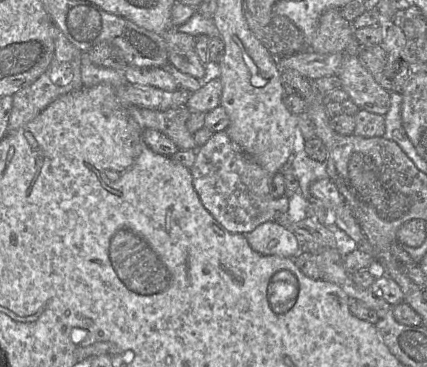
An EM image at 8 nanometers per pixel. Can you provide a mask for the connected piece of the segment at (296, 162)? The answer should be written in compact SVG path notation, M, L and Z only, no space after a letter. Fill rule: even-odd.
M299 140L297 150L290 159L293 174L299 182L300 192L309 201L310 185L320 179L328 178L325 162L311 159L303 149L304 140Z

